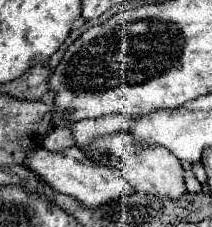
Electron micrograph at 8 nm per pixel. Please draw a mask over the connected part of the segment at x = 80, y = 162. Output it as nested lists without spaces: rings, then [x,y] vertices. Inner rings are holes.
[[[39,147],[39,151],[31,153],[31,161],[27,161],[27,165],[39,177],[43,177],[43,181],[51,183],[51,187],[57,187],[59,193],[73,195],[77,201],[81,201],[85,207],[91,207],[91,209],[117,201],[123,195],[135,193],[135,189],[123,179],[123,175],[119,171],[115,171],[115,167],[97,165],[91,157],[85,155],[85,151],[81,151],[77,147],[69,147],[61,153],[47,153],[43,147]]]

